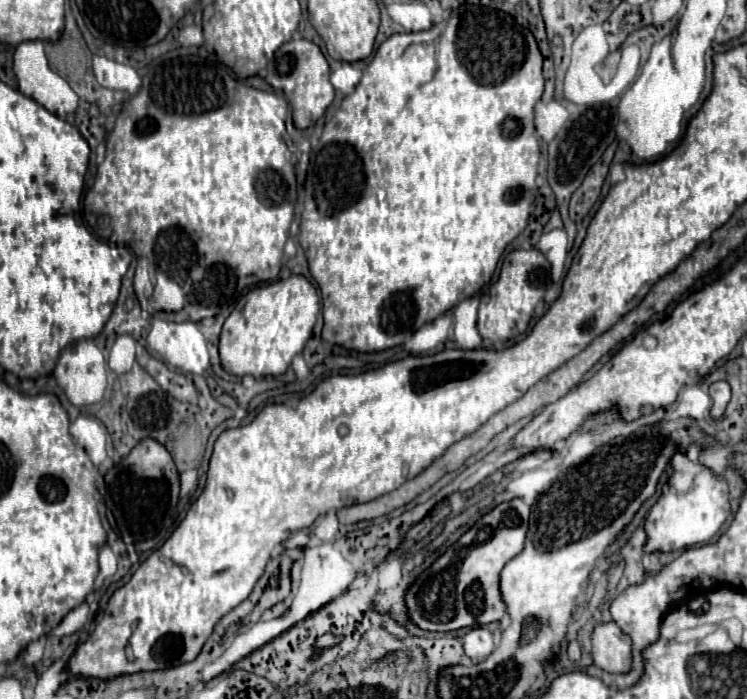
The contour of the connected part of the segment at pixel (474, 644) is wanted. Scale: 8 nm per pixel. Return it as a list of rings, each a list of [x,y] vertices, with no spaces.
[[[478,626],[478,628],[472,628],[466,636],[464,636],[464,650],[466,654],[474,660],[474,662],[480,662],[484,660],[492,650],[494,650],[494,644],[492,644],[492,634]]]

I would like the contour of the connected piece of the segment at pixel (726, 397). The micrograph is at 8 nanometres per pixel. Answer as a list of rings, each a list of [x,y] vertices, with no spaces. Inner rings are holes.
[[[714,382],[710,384],[710,398],[714,402],[712,406],[712,418],[714,420],[720,420],[724,416],[724,410],[730,402],[730,384],[728,382]]]

